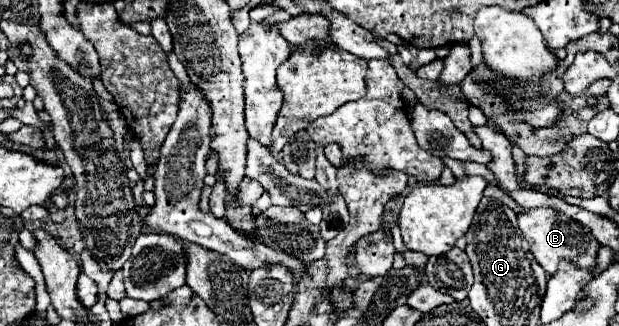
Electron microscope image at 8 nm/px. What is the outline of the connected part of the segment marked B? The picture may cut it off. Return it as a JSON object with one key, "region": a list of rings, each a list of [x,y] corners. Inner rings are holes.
{"region":[[[535,207],[535,209],[529,209],[525,213],[519,213],[517,219],[519,219],[519,229],[523,231],[523,235],[525,235],[527,243],[529,243],[529,247],[531,247],[531,253],[535,255],[539,265],[543,265],[543,269],[549,275],[555,273],[557,263],[561,259],[571,259],[579,267],[585,267],[585,269],[595,267],[599,241],[579,221],[567,217],[565,213],[555,211],[553,207]]]}

